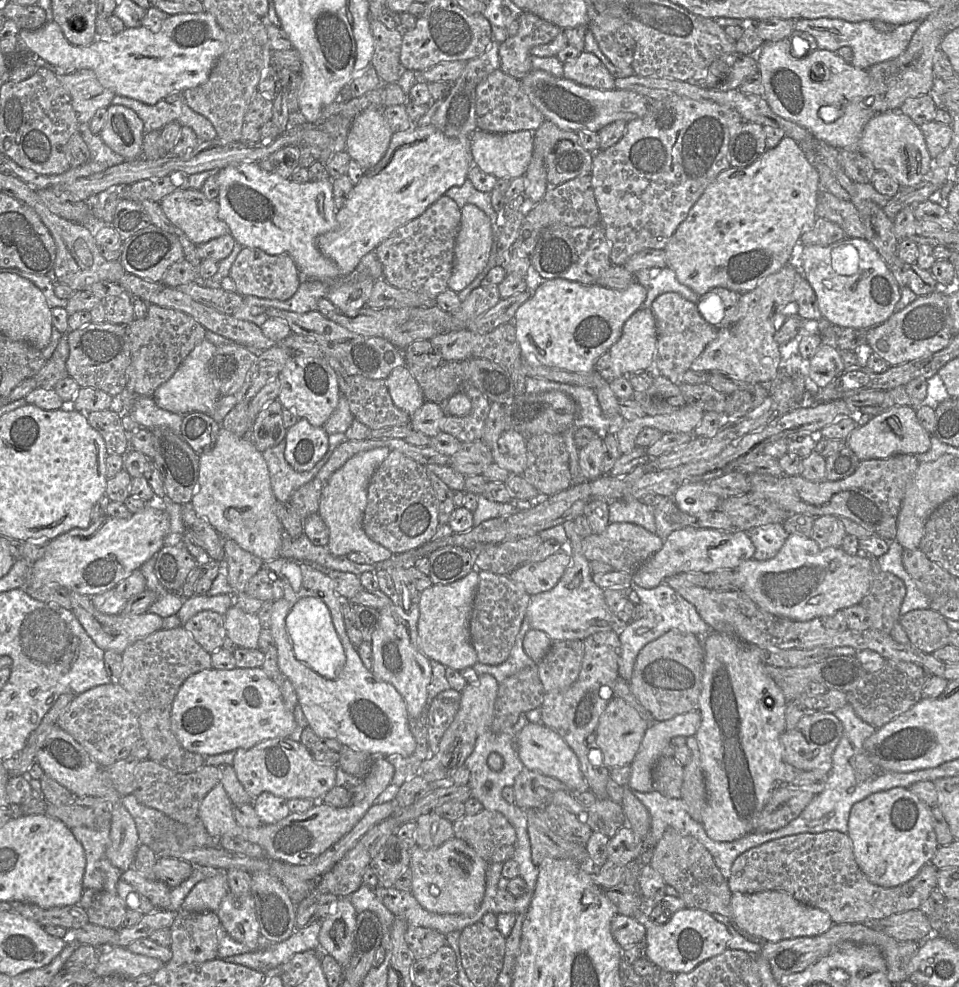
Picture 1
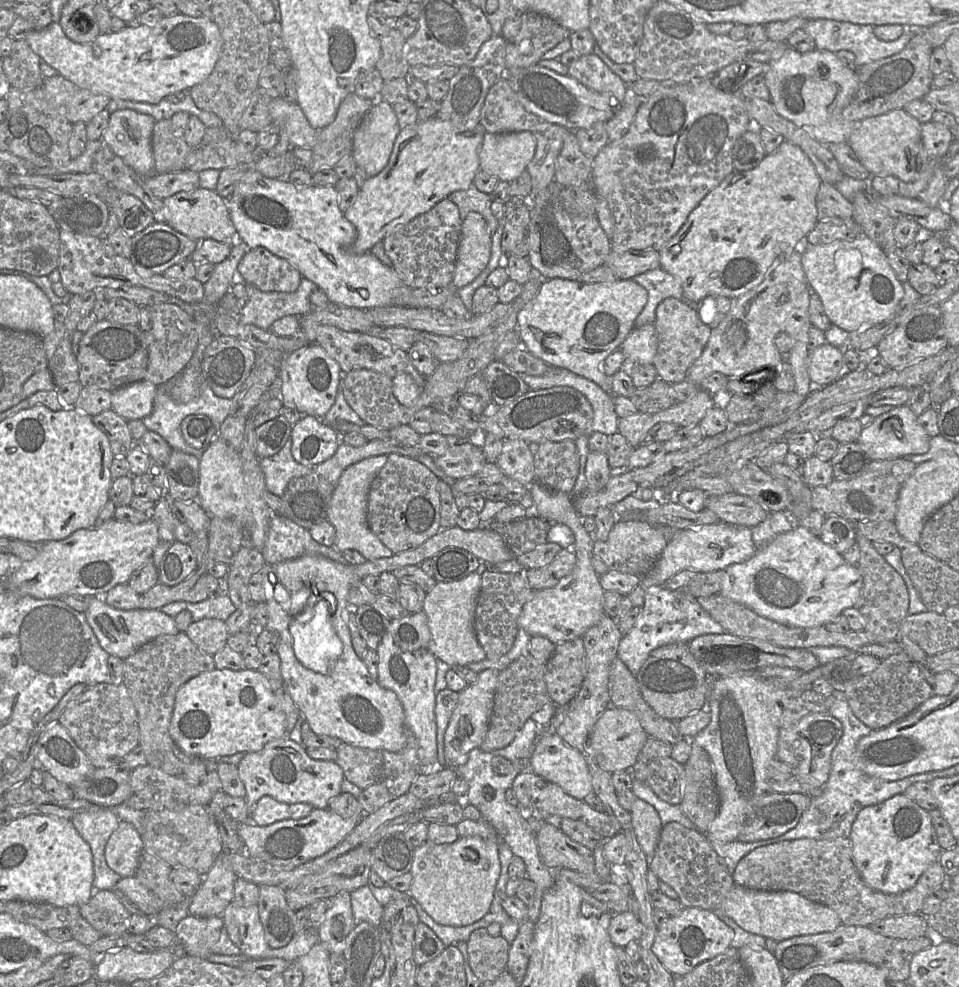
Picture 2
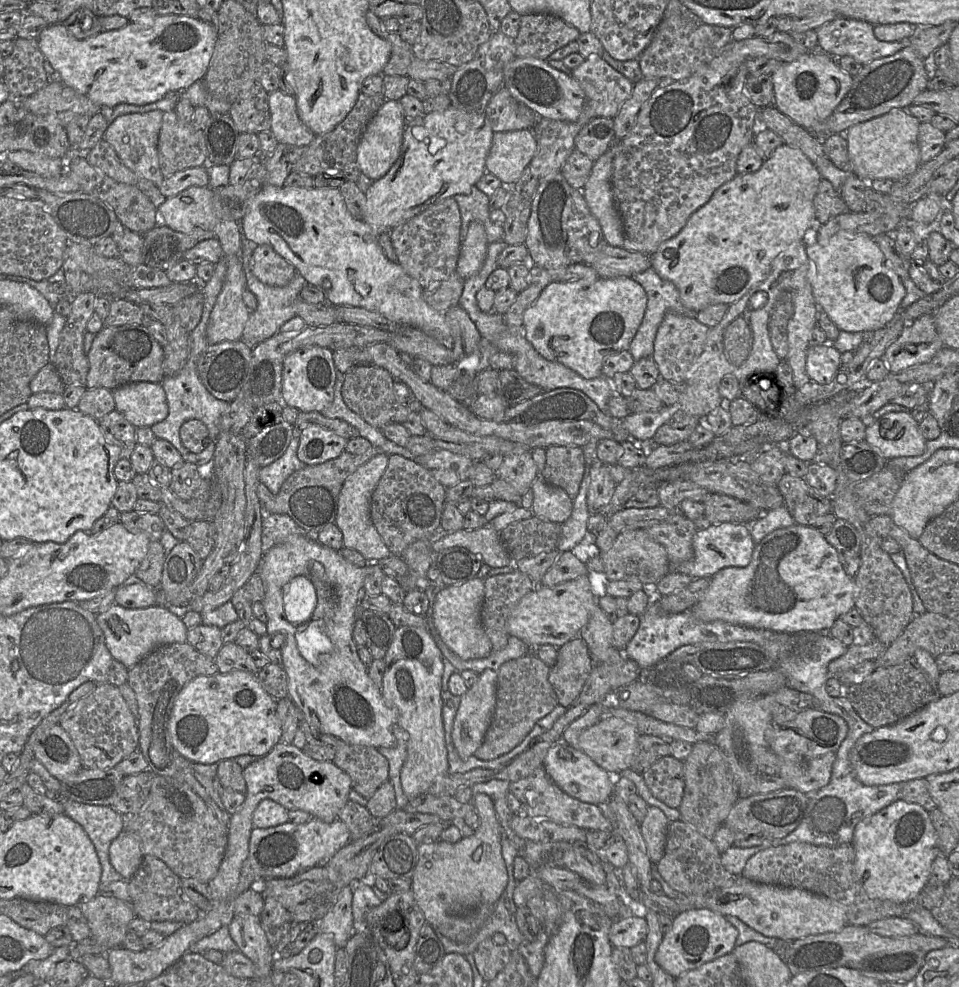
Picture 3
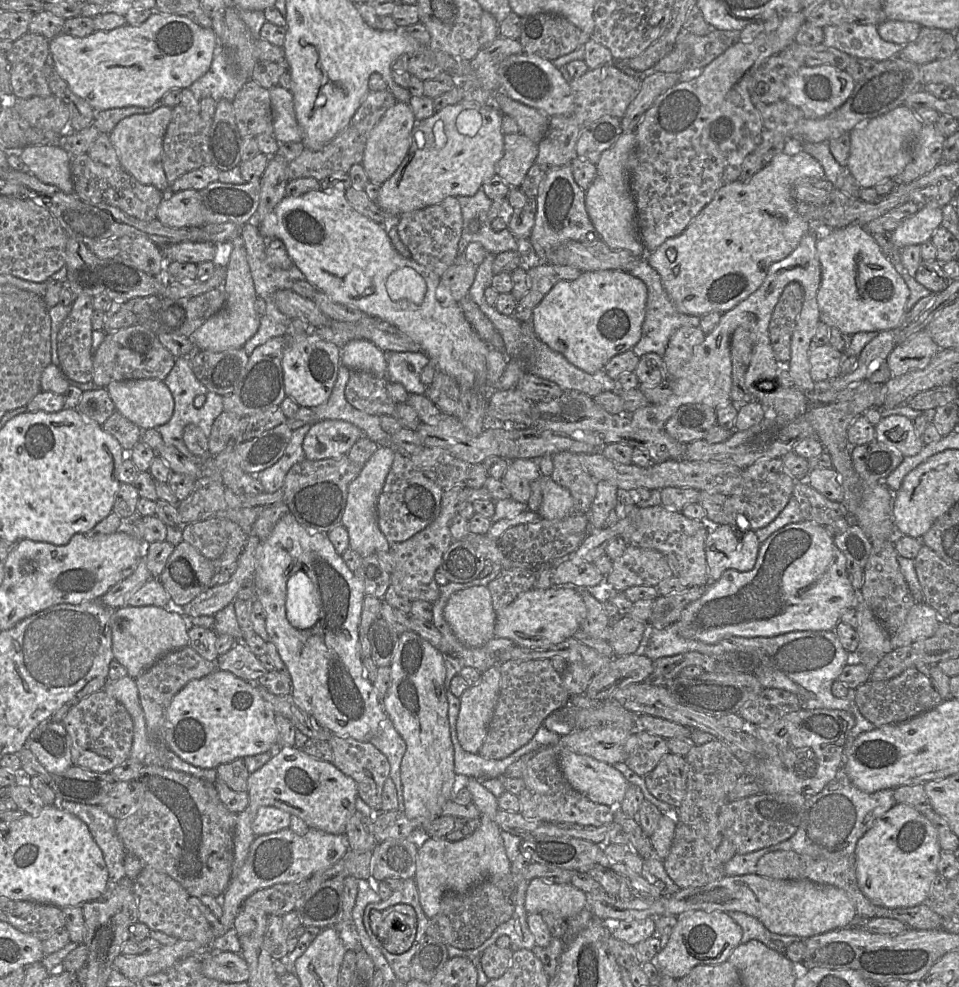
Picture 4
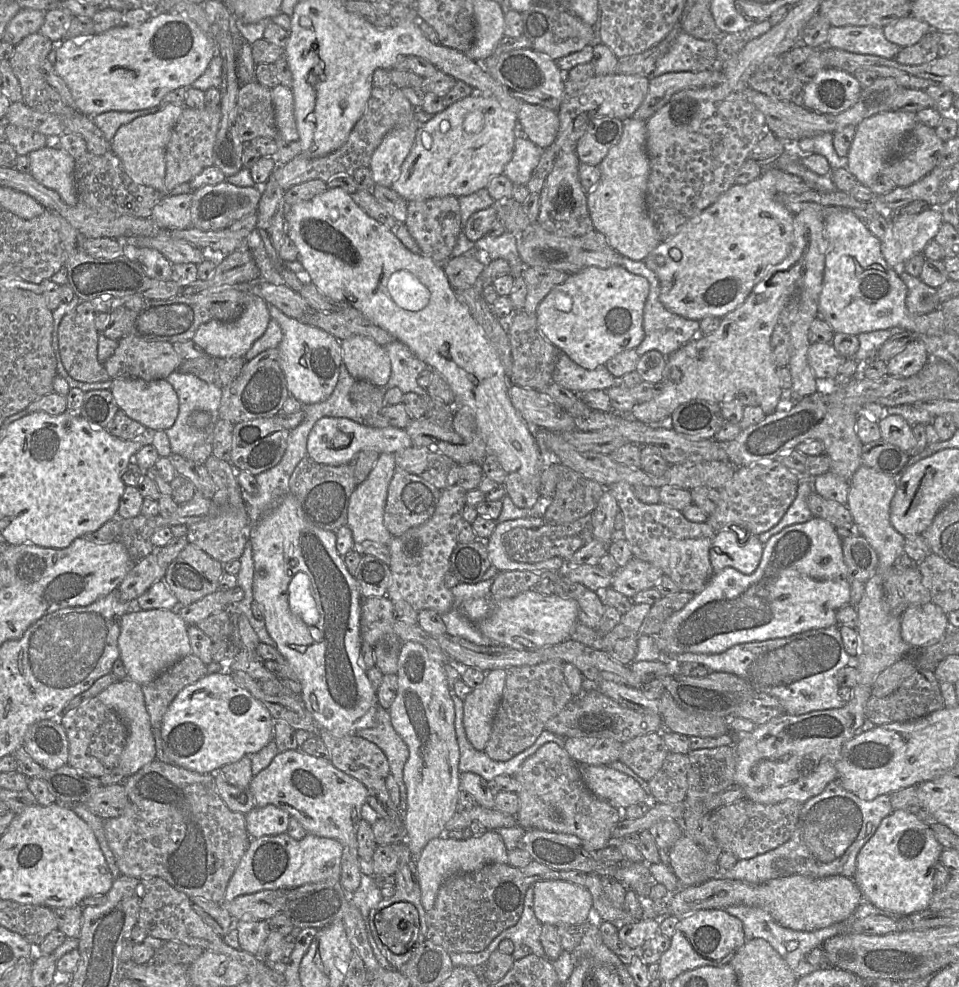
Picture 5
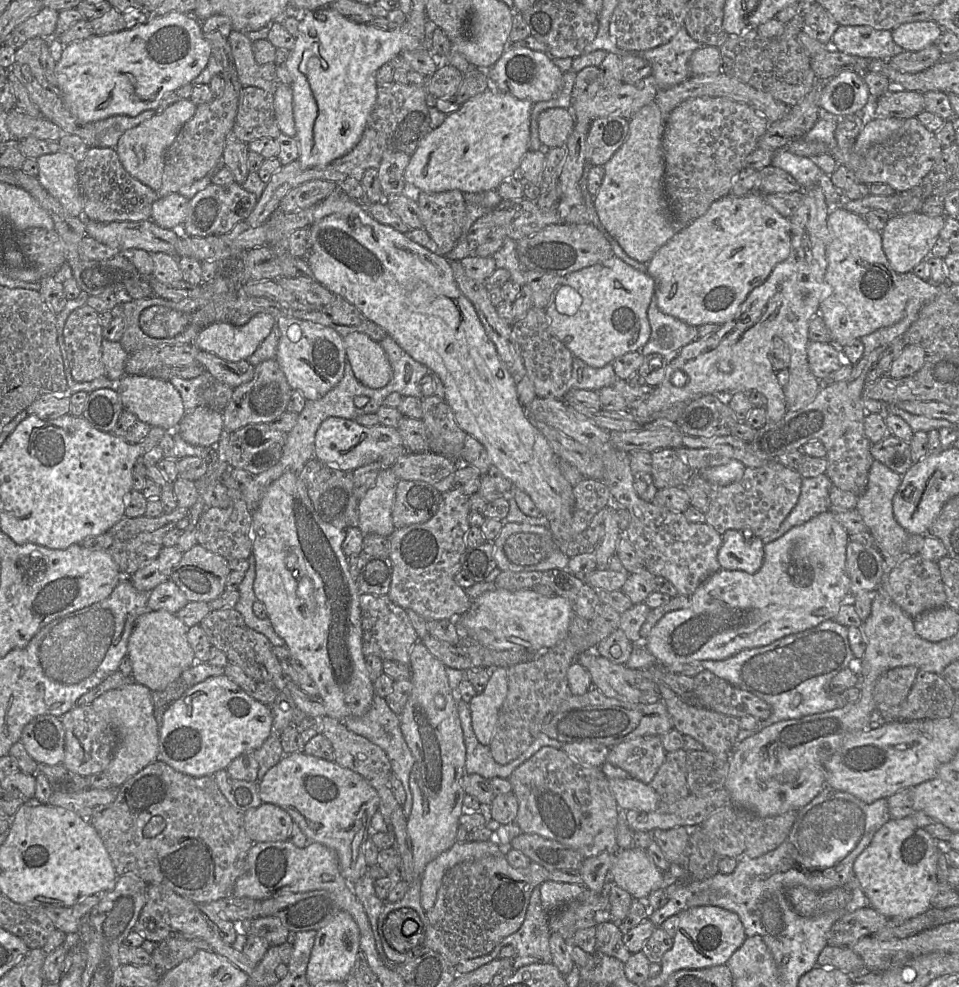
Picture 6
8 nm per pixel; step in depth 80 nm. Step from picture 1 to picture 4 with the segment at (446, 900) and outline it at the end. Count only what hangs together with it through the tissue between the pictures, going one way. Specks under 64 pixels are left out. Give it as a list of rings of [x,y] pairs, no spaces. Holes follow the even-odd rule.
[[[457,775],[457,780],[458,779],[462,782],[461,785],[465,785],[468,788],[472,795],[471,803],[473,803],[480,812],[480,826],[471,836],[455,842],[449,841],[446,838],[433,837],[419,840],[416,871],[413,878],[417,885],[421,908],[428,919],[434,917],[439,912],[441,899],[446,893],[463,894],[490,877],[507,876],[511,872],[511,862],[507,857],[503,839],[501,838],[502,830],[496,822],[496,814],[499,810],[497,798],[482,785],[481,780],[465,775]]]

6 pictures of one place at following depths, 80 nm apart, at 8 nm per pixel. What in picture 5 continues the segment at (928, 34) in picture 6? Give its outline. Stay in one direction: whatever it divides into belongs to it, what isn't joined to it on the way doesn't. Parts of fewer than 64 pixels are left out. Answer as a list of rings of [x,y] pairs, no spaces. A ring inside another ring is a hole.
[[[908,16],[900,18],[882,29],[888,41],[903,48],[916,44],[926,33],[932,30],[932,27],[925,21]]]

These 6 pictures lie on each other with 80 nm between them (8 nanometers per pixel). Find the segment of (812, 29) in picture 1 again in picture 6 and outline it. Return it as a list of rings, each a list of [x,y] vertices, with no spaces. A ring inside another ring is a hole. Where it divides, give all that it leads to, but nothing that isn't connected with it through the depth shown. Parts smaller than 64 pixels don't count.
[[[864,25],[839,26],[830,44],[841,53],[871,60],[889,60],[904,51],[893,41],[891,31]]]

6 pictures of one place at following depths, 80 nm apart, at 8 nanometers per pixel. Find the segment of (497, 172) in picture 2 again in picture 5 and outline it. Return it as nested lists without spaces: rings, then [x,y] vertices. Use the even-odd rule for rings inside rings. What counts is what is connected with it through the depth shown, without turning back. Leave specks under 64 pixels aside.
[[[516,137],[513,156],[505,166],[503,175],[514,184],[526,185],[544,150],[527,138]]]

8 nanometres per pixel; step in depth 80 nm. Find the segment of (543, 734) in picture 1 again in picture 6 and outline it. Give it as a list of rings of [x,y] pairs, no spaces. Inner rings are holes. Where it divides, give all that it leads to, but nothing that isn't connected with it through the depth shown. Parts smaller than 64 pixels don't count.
[[[611,778],[609,786],[620,810],[637,809],[649,813],[663,803],[649,784],[634,778]]]

